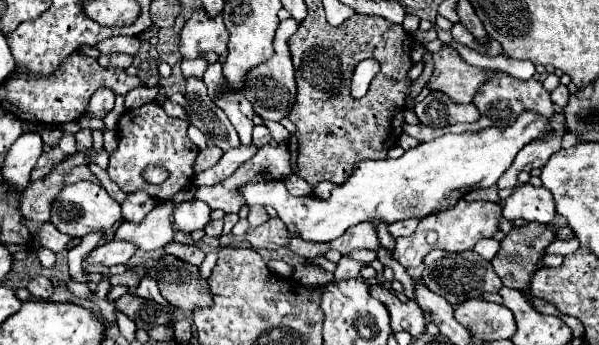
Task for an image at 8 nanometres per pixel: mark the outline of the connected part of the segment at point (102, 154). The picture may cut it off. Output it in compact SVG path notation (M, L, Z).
M89 148L85 152L75 152L71 156L67 156L65 160L57 162L55 168L31 182L27 188L25 188L25 194L21 198L21 212L23 212L23 218L27 220L37 220L37 222L49 222L51 218L51 208L53 208L53 202L57 200L59 192L63 190L65 186L65 178L69 176L69 172L81 164L97 164L101 168L107 168L109 162L109 152L103 148L103 150L95 150L95 148Z

